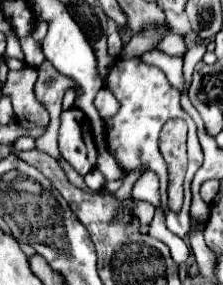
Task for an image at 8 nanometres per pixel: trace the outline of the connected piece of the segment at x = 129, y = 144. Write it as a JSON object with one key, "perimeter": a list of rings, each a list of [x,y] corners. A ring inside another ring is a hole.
{"perimeter":[[[137,57],[135,59],[117,59],[107,75],[105,87],[111,89],[113,95],[117,97],[117,101],[121,103],[121,113],[115,115],[113,121],[107,123],[109,125],[109,133],[107,133],[109,153],[117,159],[119,167],[125,173],[133,171],[139,165],[145,165],[145,169],[153,169],[159,175],[161,205],[163,205],[163,211],[167,215],[167,227],[173,233],[177,233],[179,237],[185,237],[189,231],[189,215],[187,213],[189,213],[189,205],[191,205],[191,179],[203,163],[203,153],[201,153],[201,145],[197,139],[197,127],[195,127],[193,119],[179,105],[179,91],[173,85],[169,85],[165,73],[161,69],[149,67],[149,65],[141,63]],[[171,117],[179,117],[179,119],[187,121],[187,125],[189,125],[189,139],[187,139],[189,167],[187,167],[184,179],[183,209],[185,209],[185,213],[175,213],[169,209],[169,203],[167,203],[167,187],[169,187],[167,163],[163,161],[163,155],[159,153],[159,133]]]}

